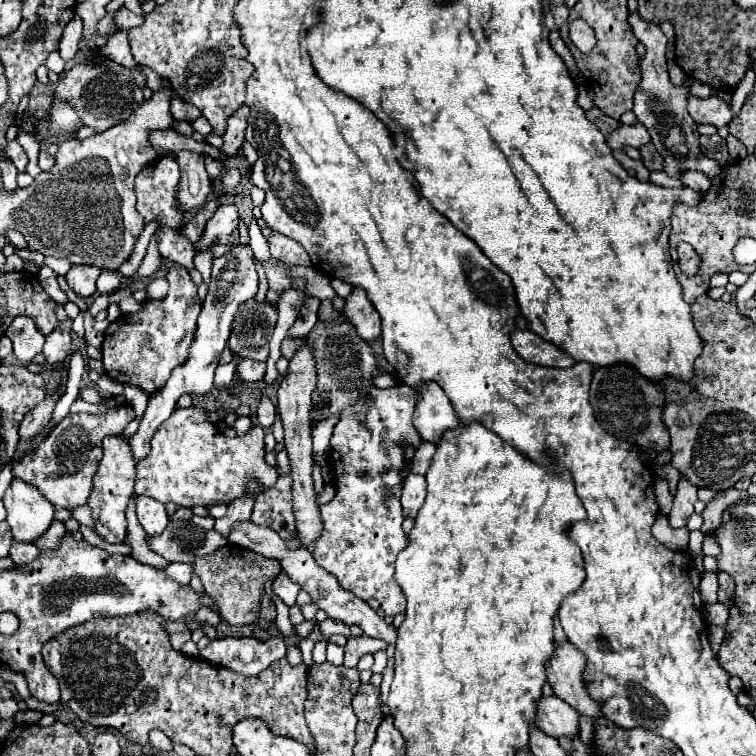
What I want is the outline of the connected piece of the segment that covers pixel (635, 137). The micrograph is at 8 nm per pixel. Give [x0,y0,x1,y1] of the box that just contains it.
[607,124,649,150]

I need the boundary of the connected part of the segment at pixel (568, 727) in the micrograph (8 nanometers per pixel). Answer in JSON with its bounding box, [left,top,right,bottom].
[537,696,579,738]

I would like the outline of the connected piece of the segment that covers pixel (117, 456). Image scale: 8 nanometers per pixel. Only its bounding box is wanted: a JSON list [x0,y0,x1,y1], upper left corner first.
[89,434,135,542]

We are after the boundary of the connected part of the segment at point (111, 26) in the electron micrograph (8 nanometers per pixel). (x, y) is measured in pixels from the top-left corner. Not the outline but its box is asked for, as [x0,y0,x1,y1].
[97,12,119,36]

